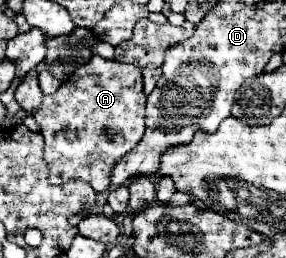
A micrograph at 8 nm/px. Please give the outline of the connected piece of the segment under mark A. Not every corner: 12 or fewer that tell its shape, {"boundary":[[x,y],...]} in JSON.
{"boundary":[[93,56],[35,114],[51,184],[111,188],[141,70]]}

